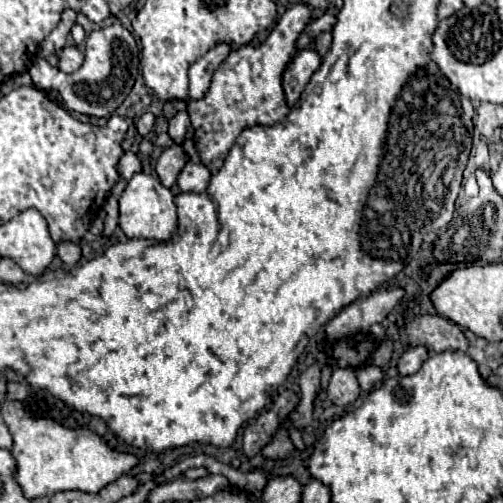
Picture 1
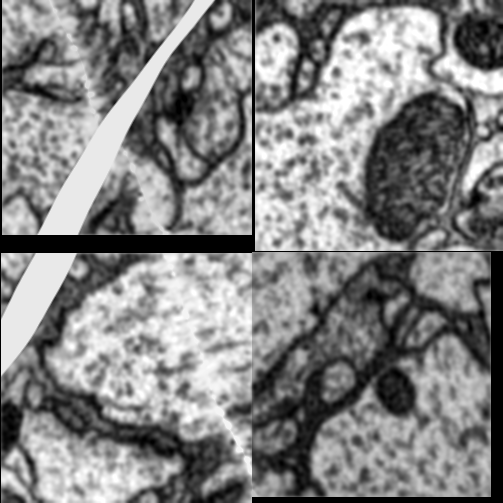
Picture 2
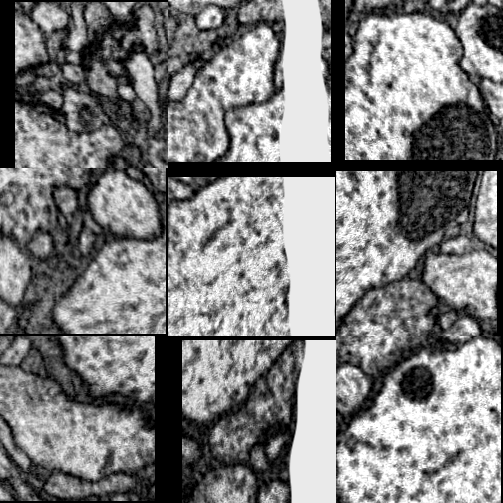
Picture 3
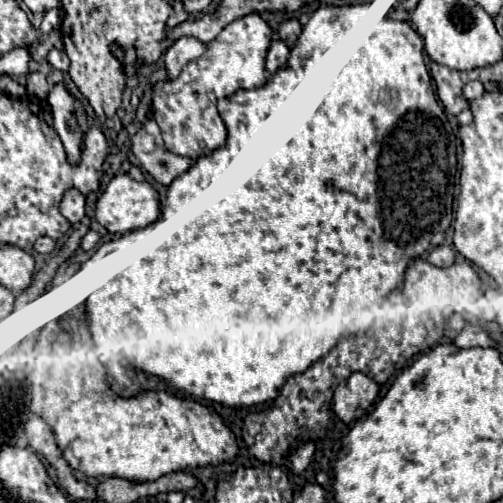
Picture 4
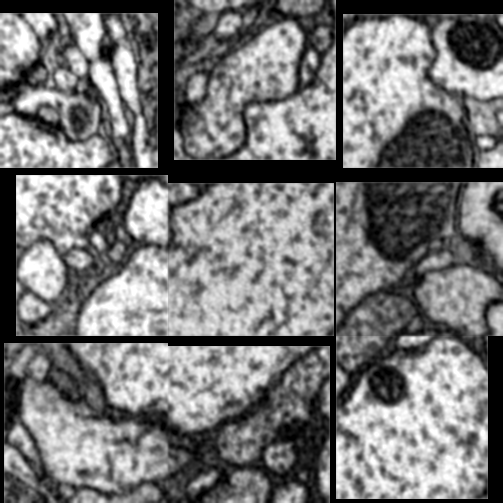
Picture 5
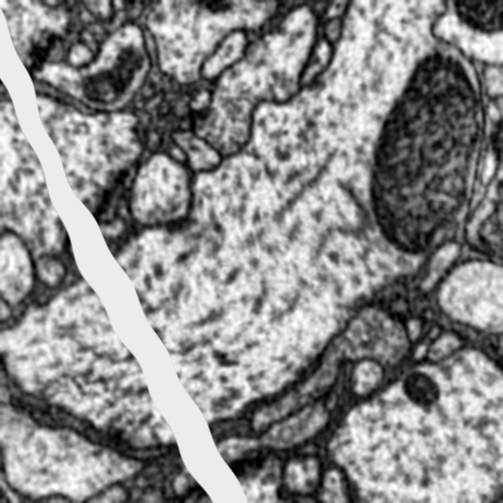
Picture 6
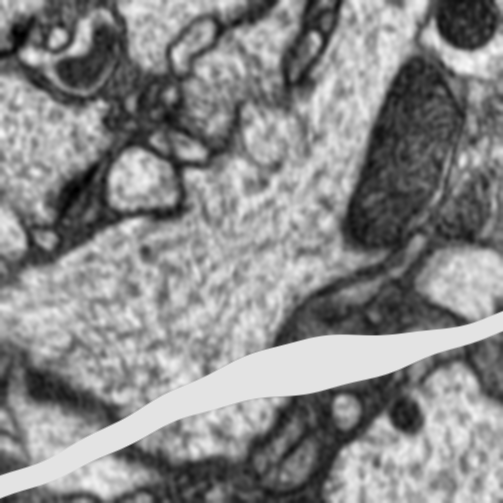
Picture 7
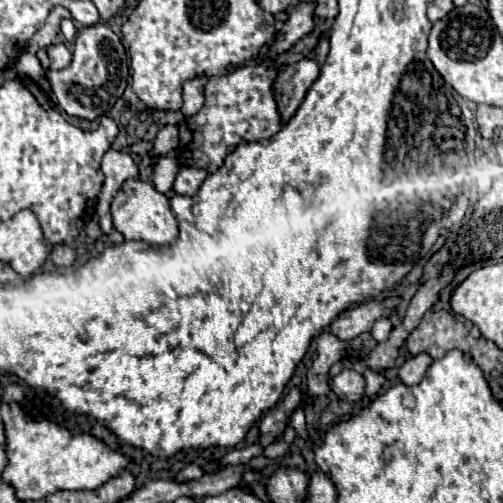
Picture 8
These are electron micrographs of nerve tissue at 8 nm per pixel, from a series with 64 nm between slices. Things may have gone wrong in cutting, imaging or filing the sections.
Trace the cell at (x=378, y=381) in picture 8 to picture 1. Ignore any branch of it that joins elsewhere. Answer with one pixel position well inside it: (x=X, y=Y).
(x=369, y=376)

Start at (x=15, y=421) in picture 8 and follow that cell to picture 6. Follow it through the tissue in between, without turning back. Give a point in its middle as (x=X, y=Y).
(x=40, y=463)

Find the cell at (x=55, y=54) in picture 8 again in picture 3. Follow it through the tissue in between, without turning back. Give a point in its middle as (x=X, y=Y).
(x=75, y=74)

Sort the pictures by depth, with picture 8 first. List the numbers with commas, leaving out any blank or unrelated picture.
8, 1, 7, 6, 2, 5, 3, 4

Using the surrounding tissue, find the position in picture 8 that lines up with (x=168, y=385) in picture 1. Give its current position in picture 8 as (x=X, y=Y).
(x=186, y=379)

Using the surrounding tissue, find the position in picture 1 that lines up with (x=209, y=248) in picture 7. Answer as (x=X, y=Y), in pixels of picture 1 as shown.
(x=205, y=266)

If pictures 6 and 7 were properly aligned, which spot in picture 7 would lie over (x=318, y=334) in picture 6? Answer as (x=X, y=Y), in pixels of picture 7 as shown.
(x=268, y=325)

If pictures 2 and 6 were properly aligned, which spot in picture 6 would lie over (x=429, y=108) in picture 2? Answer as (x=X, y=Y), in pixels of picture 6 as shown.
(x=436, y=80)

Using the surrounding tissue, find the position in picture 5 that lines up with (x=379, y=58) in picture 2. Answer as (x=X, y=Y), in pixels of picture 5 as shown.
(x=381, y=63)

